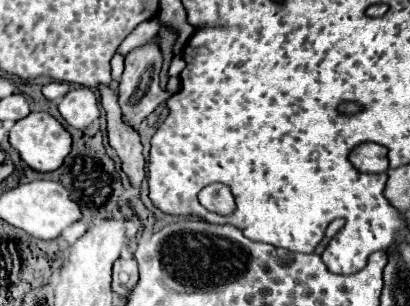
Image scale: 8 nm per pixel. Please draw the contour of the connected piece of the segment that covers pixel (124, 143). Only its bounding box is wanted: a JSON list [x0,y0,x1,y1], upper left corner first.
[98,86,144,190]

